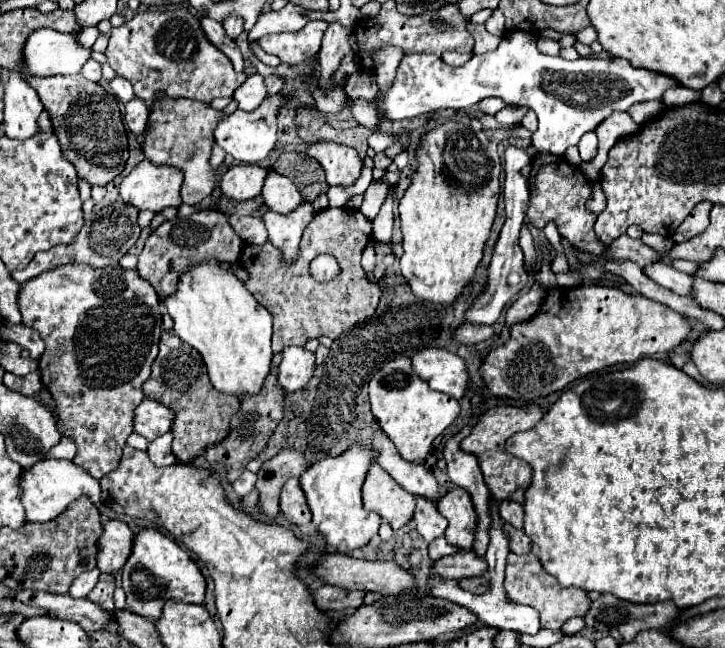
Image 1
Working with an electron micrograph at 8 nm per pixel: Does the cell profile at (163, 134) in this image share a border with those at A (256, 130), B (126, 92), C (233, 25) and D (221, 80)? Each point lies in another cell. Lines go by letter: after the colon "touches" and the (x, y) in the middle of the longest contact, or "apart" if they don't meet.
A: touches (215, 127)
B: apart
C: apart
D: touches (176, 97)

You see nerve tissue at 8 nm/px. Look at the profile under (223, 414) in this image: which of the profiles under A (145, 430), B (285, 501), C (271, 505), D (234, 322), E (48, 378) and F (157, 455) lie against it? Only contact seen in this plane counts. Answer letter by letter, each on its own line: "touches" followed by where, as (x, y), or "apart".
A: touches (166, 407)
B: apart
C: apart
D: touches (205, 367)
E: touches (151, 365)
F: touches (171, 447)

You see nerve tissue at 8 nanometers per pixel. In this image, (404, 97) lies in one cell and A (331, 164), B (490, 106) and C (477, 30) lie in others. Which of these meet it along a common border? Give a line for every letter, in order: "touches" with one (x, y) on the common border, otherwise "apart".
A: apart
B: touches (493, 96)
C: touches (490, 51)

